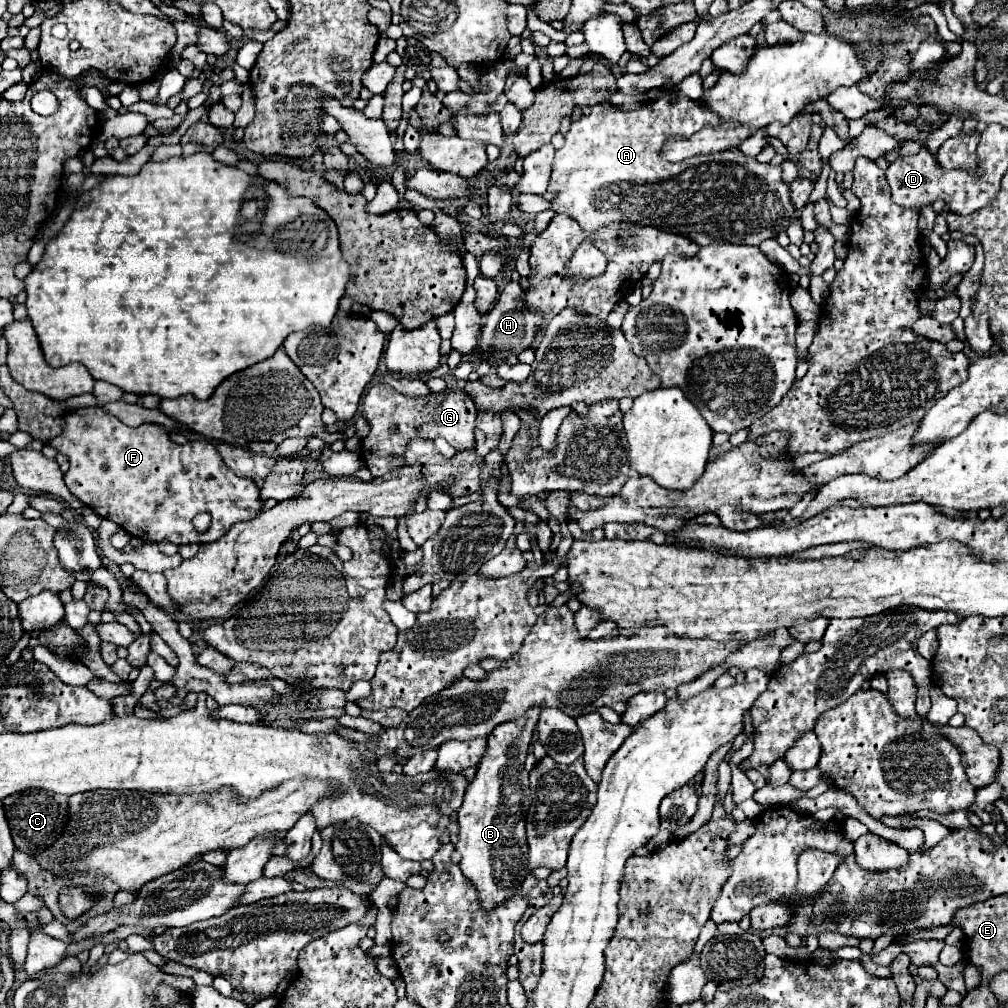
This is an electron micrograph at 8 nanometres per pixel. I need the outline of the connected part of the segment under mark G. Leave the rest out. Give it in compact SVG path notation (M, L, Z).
M375 384L363 398L361 414L371 424L367 438L361 440L361 458L375 478L385 476L391 468L399 466L407 442L417 436L425 440L445 438L457 450L469 450L475 446L473 428L477 410L463 390L445 388L443 392L429 394L425 398L407 398L393 390L389 384Z

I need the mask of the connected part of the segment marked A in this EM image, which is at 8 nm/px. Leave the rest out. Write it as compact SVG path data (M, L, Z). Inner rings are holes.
M671 90L669 96L643 104L639 110L621 110L593 106L589 114L575 120L565 134L565 144L555 152L553 172L549 180L549 188L545 192L545 200L551 202L553 210L559 214L567 214L579 222L579 226L587 232L587 246L577 246L571 260L565 264L565 278L571 282L587 282L597 278L607 268L605 254L595 248L593 232L597 228L631 222L641 226L653 226L657 230L665 230L671 234L681 234L699 246L729 242L729 244L747 244L759 246L767 238L775 238L779 232L787 230L793 220L799 220L799 212L791 202L789 184L781 178L781 166L761 164L751 156L745 156L737 148L727 148L723 152L707 154L707 156L691 156L685 162L667 162L663 154L663 146L669 138L691 138L705 126L719 126L721 118L717 112L709 110L701 100L689 100L687 96Z

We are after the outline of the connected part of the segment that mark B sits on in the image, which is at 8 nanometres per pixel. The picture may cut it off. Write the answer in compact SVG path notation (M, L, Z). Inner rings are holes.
M531 708L517 720L499 724L489 736L489 750L477 766L477 774L467 786L461 808L457 810L459 842L455 850L461 854L459 868L473 884L483 912L491 912L497 904L515 896L529 874L525 822L527 802L531 802L529 774L523 768L529 752L531 736L541 708Z

